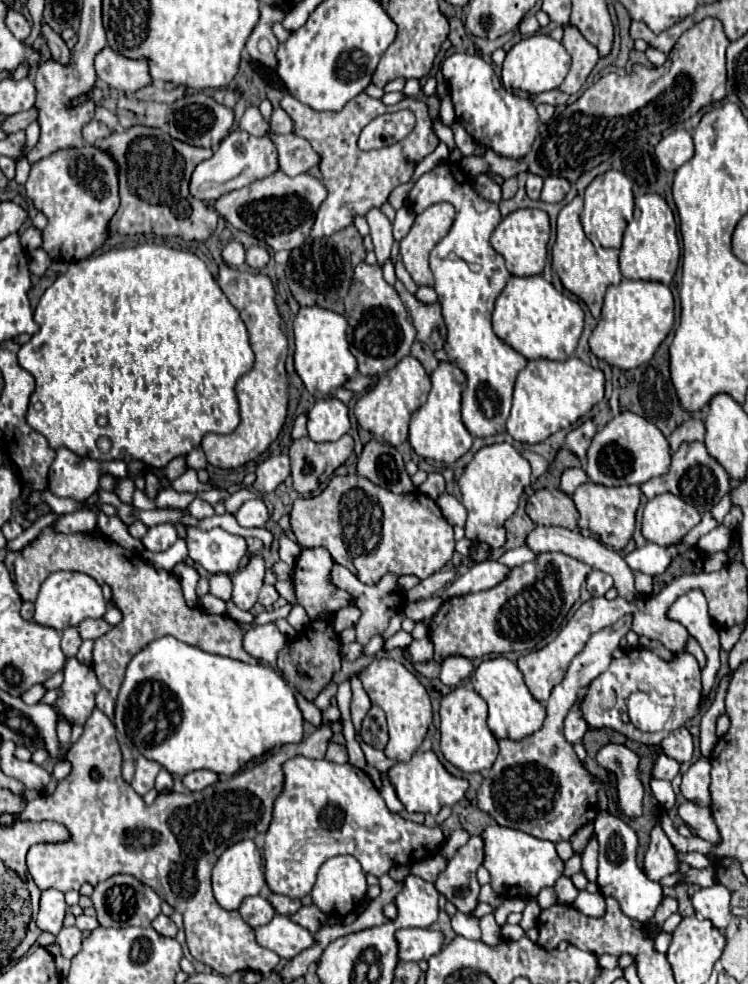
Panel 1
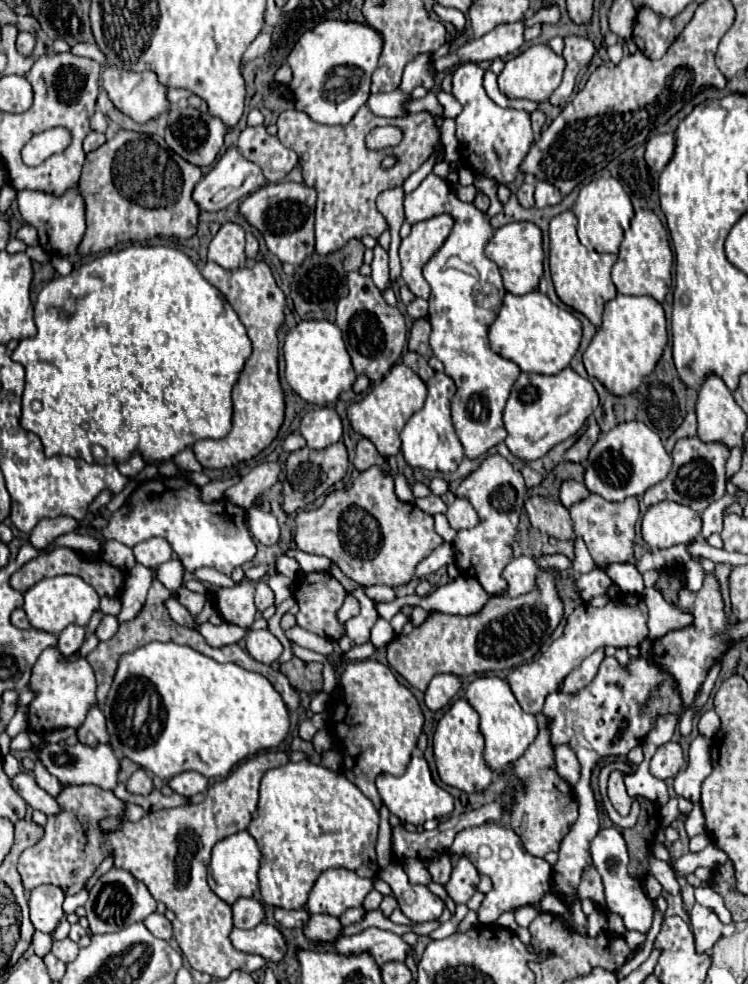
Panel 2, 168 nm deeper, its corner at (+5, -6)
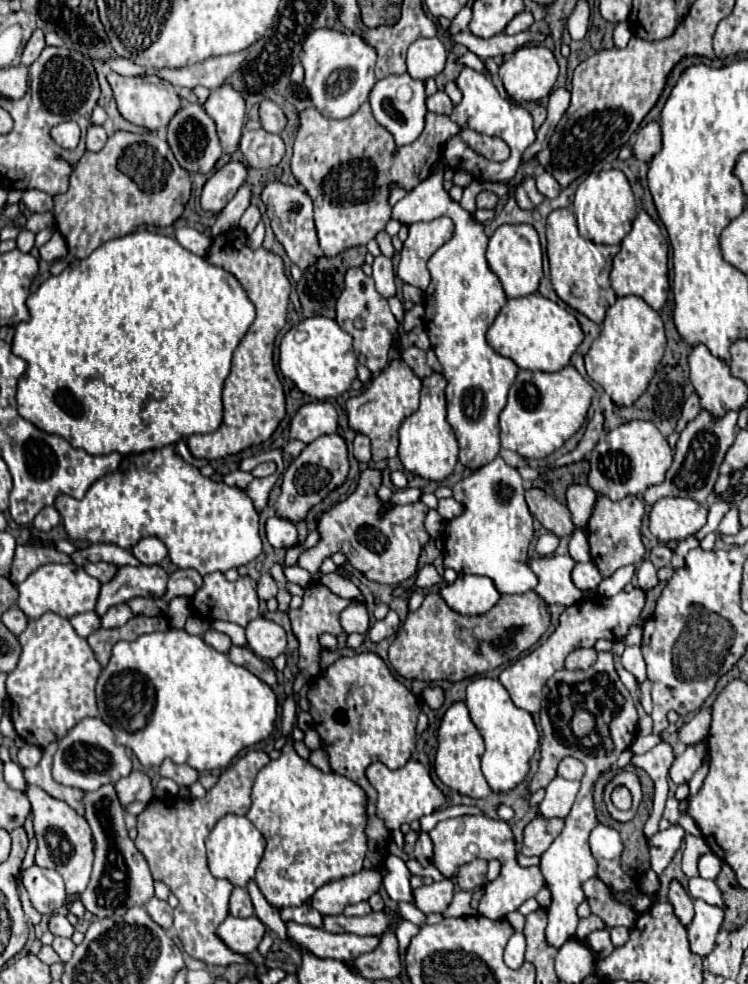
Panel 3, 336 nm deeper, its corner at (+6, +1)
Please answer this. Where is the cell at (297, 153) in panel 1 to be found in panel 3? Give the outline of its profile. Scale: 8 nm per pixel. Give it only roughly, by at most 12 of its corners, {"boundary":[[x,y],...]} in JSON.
{"boundary":[[244,131],[240,151],[250,167],[270,169],[284,157],[280,135]]}

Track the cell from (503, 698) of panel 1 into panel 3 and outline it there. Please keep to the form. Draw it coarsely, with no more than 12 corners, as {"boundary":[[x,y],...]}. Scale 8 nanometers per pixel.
{"boundary":[[478,677],[466,707],[484,737],[482,773],[508,791],[540,735],[506,687]]}

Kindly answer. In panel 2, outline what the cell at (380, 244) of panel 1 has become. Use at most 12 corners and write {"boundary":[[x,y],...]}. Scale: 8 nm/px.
{"boundary":[[379,244],[371,278],[381,292],[389,288],[389,256]]}

